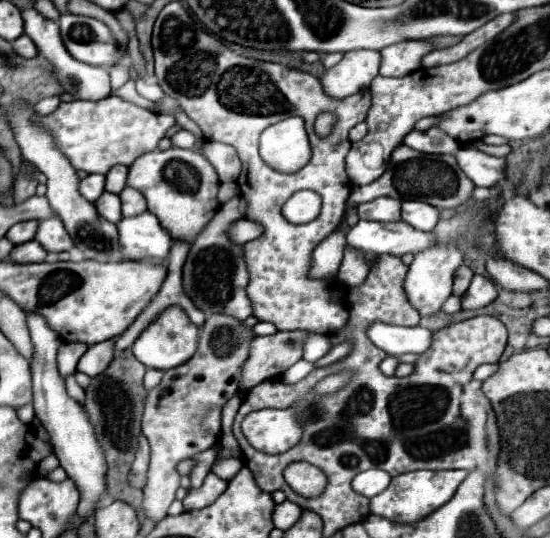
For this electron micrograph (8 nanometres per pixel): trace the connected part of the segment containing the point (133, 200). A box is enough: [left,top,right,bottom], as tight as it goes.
[121,187,147,217]

